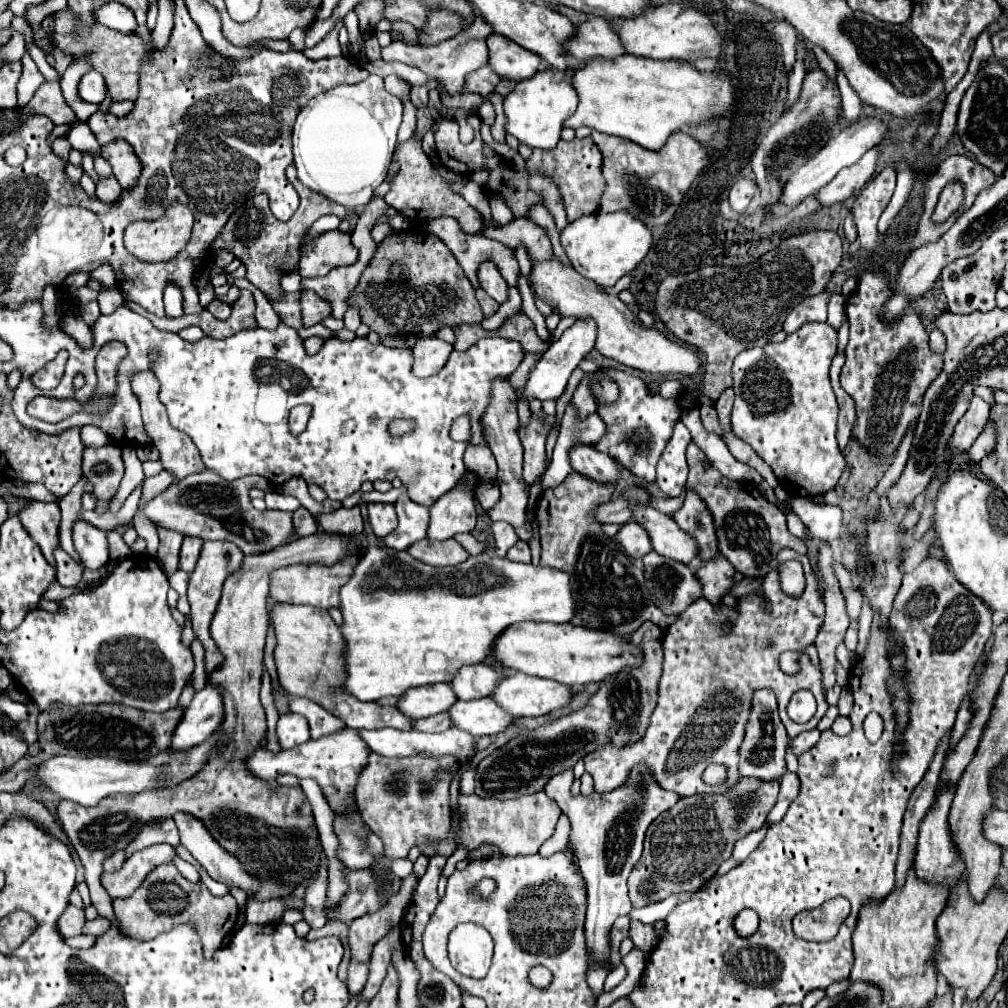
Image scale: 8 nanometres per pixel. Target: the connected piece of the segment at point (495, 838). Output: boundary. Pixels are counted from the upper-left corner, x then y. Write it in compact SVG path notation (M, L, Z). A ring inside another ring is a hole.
M545 791L529 793L517 799L483 799L479 795L461 795L455 811L465 813L459 831L459 845L467 845L469 851L479 847L481 843L491 843L501 849L503 855L531 855L537 853L543 841L547 841L557 825L561 815L559 805L547 797Z

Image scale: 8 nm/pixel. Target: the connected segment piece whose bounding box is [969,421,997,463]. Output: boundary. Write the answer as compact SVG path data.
M989 421L989 423L983 427L981 435L977 437L977 441L973 443L973 447L969 449L969 459L971 459L971 463L979 463L979 459L985 457L987 453L991 453L991 451L995 449L995 445L997 445L997 429L995 429L995 423Z

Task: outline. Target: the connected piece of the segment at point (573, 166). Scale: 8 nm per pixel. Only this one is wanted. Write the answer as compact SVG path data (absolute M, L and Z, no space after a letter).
M575 137L573 141L559 141L557 147L549 151L535 149L533 155L527 159L527 167L549 175L559 185L569 221L575 221L577 217L587 215L589 211L595 213L599 205L599 195L603 191L603 177L601 177L601 153L597 145L591 141L591 137L585 139Z

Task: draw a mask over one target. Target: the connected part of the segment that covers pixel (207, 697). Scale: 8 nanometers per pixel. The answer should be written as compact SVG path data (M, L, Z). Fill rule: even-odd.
M207 685L195 693L191 705L185 709L183 719L173 731L171 745L167 749L187 751L197 743L203 743L223 721L223 701L219 689Z

